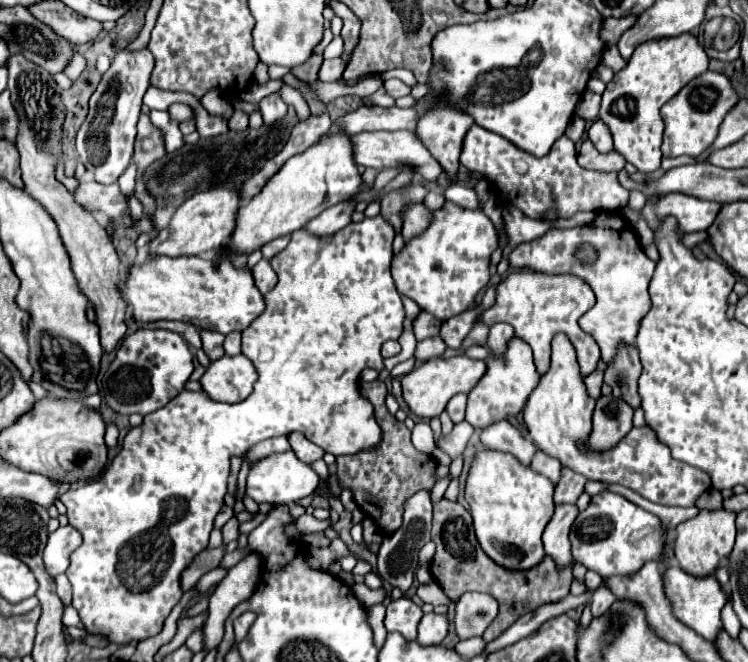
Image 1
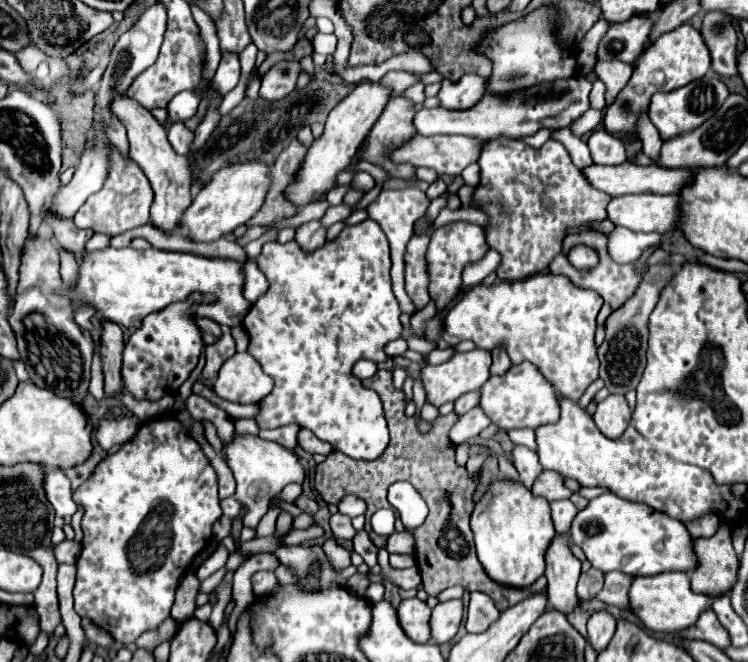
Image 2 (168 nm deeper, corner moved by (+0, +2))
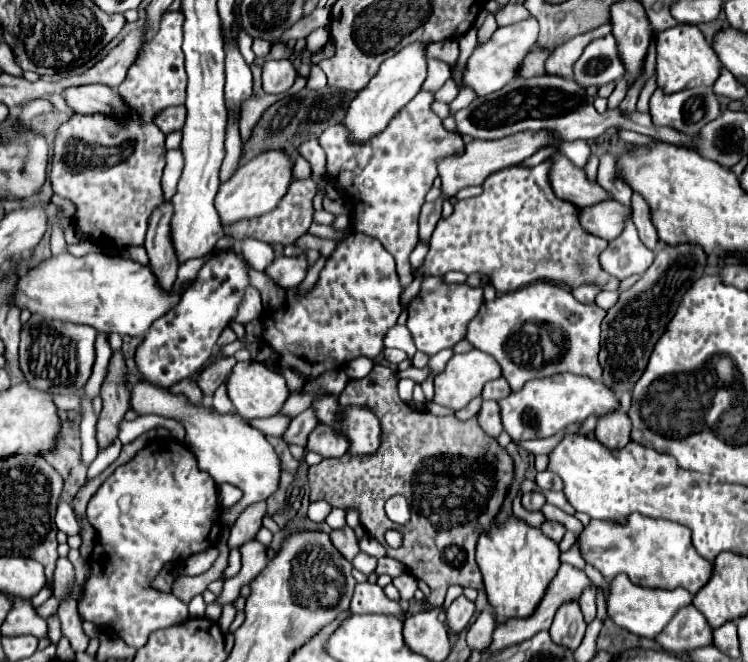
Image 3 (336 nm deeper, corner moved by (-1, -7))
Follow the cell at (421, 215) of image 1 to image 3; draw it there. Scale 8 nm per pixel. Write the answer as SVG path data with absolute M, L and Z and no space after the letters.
M541 162L539 166L535 168L505 168L505 172L495 172L493 176L489 176L489 180L485 180L483 184L483 194L477 196L477 198L469 198L469 200L459 200L455 204L455 210L449 218L441 218L437 222L437 228L433 232L433 238L431 238L431 246L429 246L429 254L425 258L425 264L421 266L419 272L423 272L425 276L445 276L447 272L451 270L459 270L459 272L465 272L465 274L485 274L489 278L489 282L493 282L493 286L497 288L499 294L505 294L505 292L515 292L527 284L533 284L533 282L553 282L553 284L563 284L567 288L577 288L581 284L595 284L599 286L601 290L617 290L619 286L619 280L613 278L611 274L607 274L601 264L599 264L599 254L607 248L607 242L601 240L599 236L593 236L589 232L585 232L577 220L577 206L565 202L565 200L557 200L557 196L553 196L553 190L549 188L549 162Z

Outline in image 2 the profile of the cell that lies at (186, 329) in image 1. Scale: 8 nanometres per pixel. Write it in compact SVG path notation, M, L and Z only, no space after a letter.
M194 319L194 323L202 333L204 345L210 345L210 343L216 341L216 337L220 337L220 325L216 325L214 321L210 321L210 319Z

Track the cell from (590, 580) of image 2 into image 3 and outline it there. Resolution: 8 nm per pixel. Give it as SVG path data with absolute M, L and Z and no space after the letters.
M595 586L585 590L585 596L581 596L581 612L587 624L595 618Z

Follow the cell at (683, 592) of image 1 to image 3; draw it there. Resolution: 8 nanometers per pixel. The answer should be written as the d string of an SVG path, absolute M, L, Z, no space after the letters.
M617 574L613 582L609 584L609 594L607 594L607 616L619 626L625 628L637 636L653 638L665 624L673 618L673 612L677 608L683 608L685 604L691 604L691 594L675 588L675 590L661 590L661 588L643 588L633 584L625 574Z

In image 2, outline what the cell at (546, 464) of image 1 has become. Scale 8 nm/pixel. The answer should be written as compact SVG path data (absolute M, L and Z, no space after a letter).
M542 471L538 475L538 479L532 485L532 493L534 495L542 495L548 501L556 501L556 499L568 499L572 495L572 491L564 485L564 475L560 475L558 471Z

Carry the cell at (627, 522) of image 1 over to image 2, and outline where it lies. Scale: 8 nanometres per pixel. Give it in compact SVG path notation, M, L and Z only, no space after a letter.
M604 493L582 509L570 529L572 541L586 553L594 569L602 573L624 571L628 575L656 575L660 571L692 571L696 557L692 537L686 527L660 511L652 511L646 503L632 503L618 495Z

